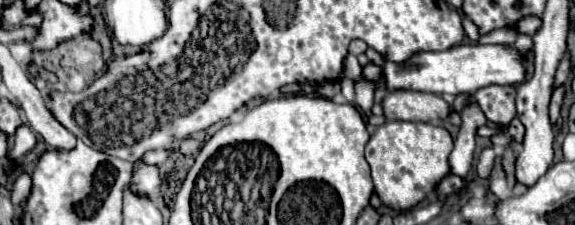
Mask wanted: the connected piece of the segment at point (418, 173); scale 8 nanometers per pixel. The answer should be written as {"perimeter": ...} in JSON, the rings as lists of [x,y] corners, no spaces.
{"perimeter":[[[385,121],[371,135],[365,159],[371,167],[373,183],[377,195],[391,209],[409,209],[417,205],[435,185],[449,175],[447,157],[453,149],[453,139],[449,131],[433,123],[411,123],[411,121]]]}

